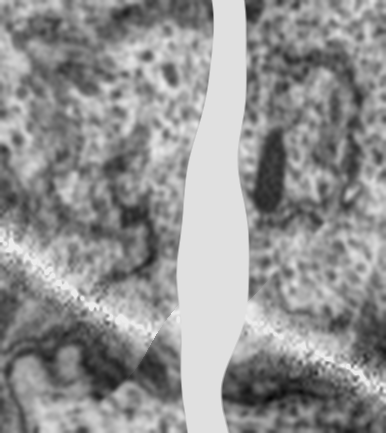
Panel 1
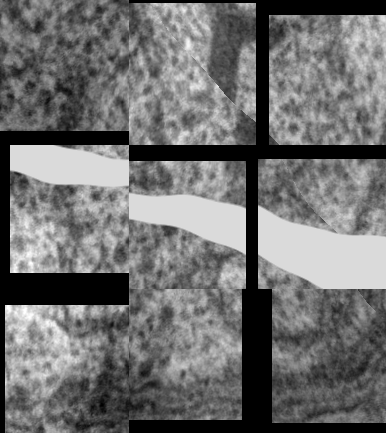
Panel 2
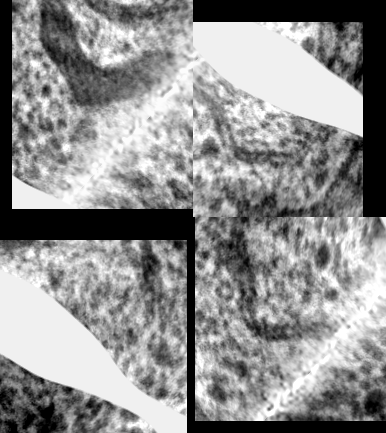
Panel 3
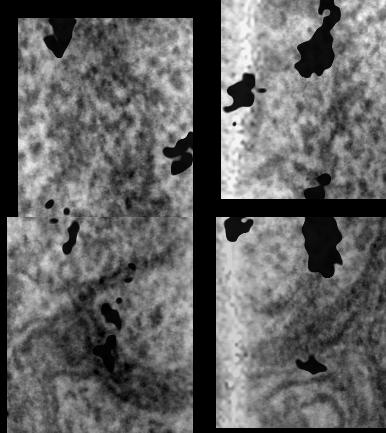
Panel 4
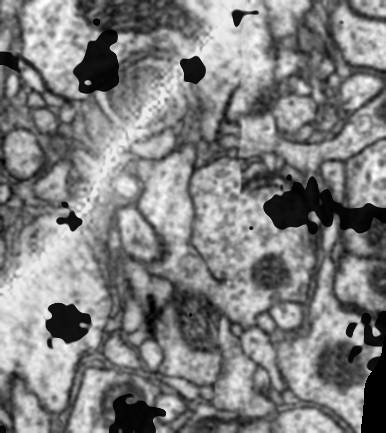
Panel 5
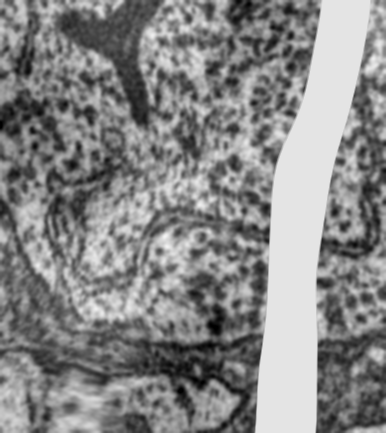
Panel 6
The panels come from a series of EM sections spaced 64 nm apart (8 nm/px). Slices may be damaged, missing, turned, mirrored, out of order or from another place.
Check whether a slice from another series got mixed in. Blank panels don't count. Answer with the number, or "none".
5

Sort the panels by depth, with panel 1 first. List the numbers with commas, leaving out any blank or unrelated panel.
1, 4, 2, 6, 3

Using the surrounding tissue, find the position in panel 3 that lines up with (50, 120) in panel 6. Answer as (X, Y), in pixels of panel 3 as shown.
(184, 143)

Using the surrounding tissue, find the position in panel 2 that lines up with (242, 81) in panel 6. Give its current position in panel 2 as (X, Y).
(134, 108)

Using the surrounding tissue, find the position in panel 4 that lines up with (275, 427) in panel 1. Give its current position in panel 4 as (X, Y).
(186, 426)

